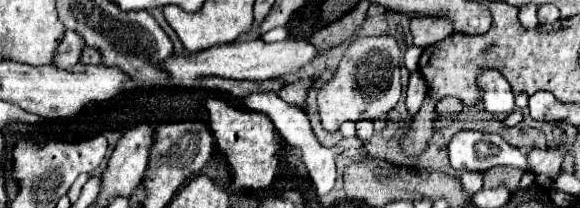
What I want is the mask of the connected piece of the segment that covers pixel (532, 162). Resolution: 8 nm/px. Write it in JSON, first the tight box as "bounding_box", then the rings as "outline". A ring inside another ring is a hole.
{"bounding_box":[527,149,563,177],"outline":[[[531,149],[527,155],[527,165],[529,165],[529,173],[533,175],[547,175],[547,177],[557,177],[561,173],[561,161],[563,161],[563,149]]]}

